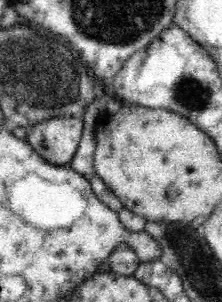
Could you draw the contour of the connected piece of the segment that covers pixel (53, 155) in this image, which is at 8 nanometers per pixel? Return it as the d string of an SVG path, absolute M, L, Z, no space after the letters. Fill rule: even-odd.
M61 116L43 120L27 130L26 141L42 158L67 166L83 133L83 117Z

